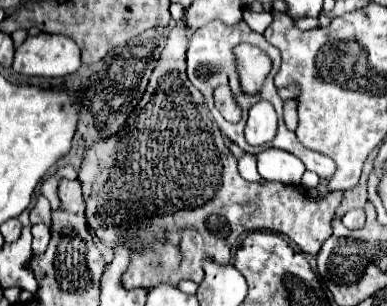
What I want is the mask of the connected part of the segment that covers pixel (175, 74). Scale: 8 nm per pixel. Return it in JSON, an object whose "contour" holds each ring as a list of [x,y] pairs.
{"contour":[[[181,18],[171,28],[171,32],[167,36],[167,44],[165,44],[165,48],[161,52],[161,58],[157,60],[157,66],[155,66],[155,70],[153,70],[153,74],[149,78],[149,86],[147,86],[147,90],[145,90],[139,106],[135,106],[135,110],[129,114],[123,130],[117,132],[117,134],[113,134],[113,136],[109,136],[109,138],[105,138],[105,140],[97,140],[89,150],[85,150],[83,162],[81,162],[81,168],[79,168],[79,182],[83,186],[83,198],[85,198],[85,204],[87,204],[85,218],[87,218],[87,226],[89,226],[91,234],[95,234],[109,248],[113,248],[117,242],[125,242],[133,250],[129,268],[123,274],[123,278],[121,278],[121,284],[127,290],[131,290],[131,288],[153,288],[159,282],[179,284],[181,280],[193,280],[193,282],[199,284],[203,280],[203,260],[205,258],[211,258],[211,260],[215,260],[219,264],[229,264],[229,252],[231,252],[233,244],[239,240],[239,236],[243,232],[271,230],[271,232],[277,232],[277,234],[285,234],[303,252],[317,254],[319,248],[321,248],[321,244],[331,236],[331,222],[333,222],[335,212],[337,212],[337,208],[341,204],[341,198],[343,198],[343,192],[331,192],[323,200],[317,200],[315,202],[299,186],[285,186],[285,184],[279,184],[279,182],[259,184],[259,182],[247,182],[247,180],[243,180],[241,174],[237,172],[237,160],[235,160],[235,156],[225,146],[223,136],[221,136],[219,128],[215,126],[215,120],[211,118],[211,112],[207,110],[207,102],[203,100],[203,94],[199,94],[199,90],[195,90],[195,86],[189,82],[189,78],[185,74],[185,52],[187,52],[187,46],[189,46],[189,30],[187,30],[187,24]]]}

